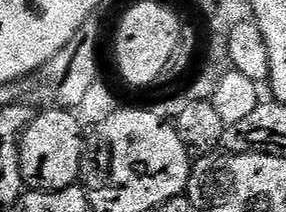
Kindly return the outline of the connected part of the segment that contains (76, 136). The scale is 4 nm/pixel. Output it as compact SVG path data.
M46 111L42 115L37 114L33 118L30 126L23 132L20 145L20 167L24 171L24 178L29 184L35 185L41 191L66 191L77 186L80 174L84 171L84 127L80 124L80 119L72 111Z

